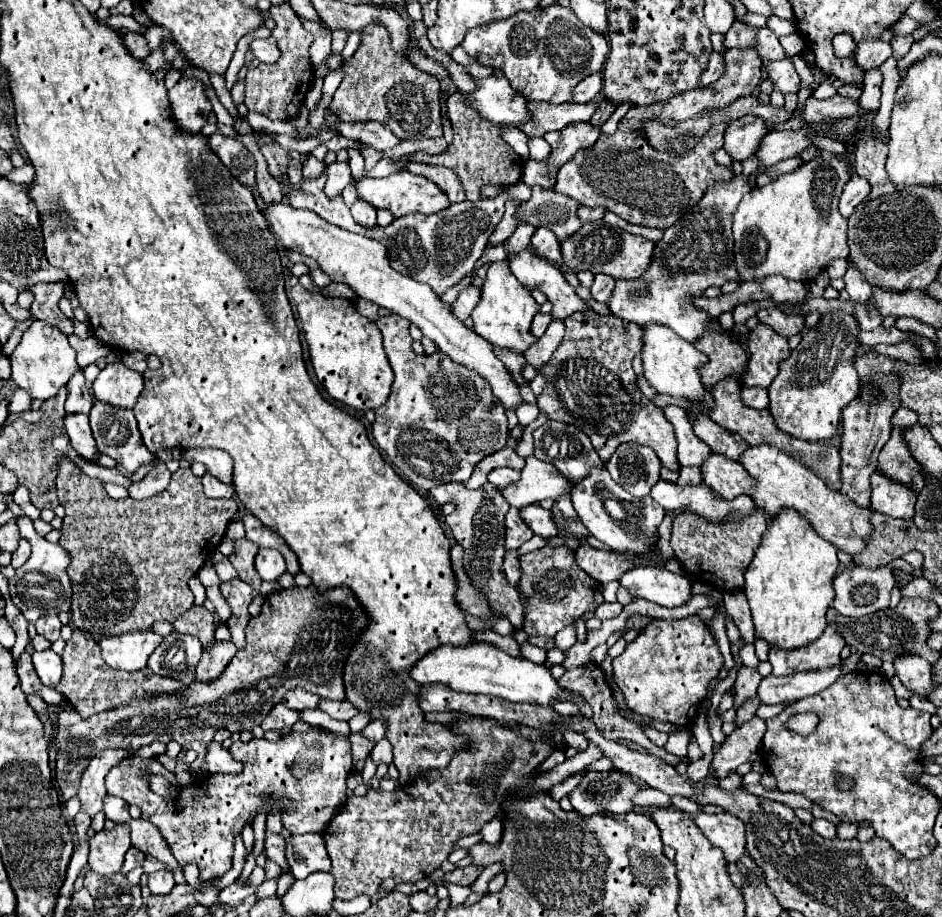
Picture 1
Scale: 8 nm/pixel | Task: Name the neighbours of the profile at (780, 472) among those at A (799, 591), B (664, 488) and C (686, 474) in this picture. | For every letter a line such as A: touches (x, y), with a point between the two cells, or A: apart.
A: touches (810, 524)
B: touches (751, 499)
C: apart

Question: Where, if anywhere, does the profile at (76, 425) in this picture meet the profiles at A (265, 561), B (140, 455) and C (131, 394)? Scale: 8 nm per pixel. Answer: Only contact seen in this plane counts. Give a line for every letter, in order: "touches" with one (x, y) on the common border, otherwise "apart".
A: apart
B: touches (92, 434)
C: apart

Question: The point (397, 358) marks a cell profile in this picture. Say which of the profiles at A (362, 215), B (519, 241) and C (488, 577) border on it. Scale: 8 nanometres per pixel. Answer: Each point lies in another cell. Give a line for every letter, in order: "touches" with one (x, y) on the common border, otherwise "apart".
A: apart
B: apart
C: touches (444, 483)

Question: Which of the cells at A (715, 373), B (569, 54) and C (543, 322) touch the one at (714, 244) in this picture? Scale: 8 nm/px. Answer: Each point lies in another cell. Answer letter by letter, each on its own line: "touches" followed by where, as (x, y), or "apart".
A: touches (705, 331)
B: apart
C: apart

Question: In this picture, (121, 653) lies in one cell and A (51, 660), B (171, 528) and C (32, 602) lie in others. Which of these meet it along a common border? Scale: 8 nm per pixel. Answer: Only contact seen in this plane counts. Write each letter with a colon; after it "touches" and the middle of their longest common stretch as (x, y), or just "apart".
A: apart
B: touches (125, 632)
C: apart

